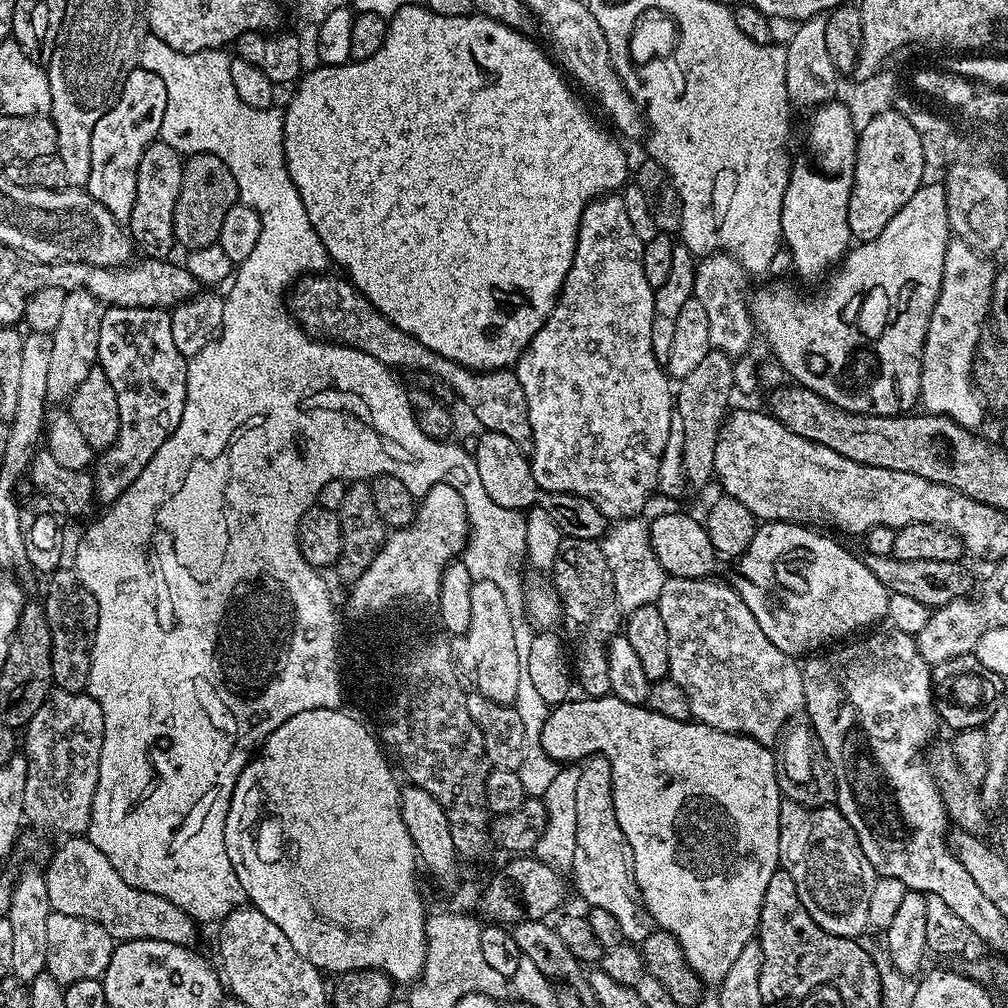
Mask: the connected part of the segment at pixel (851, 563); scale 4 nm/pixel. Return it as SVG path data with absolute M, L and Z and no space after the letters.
M764 522L759 525L750 546L739 557L740 577L734 580L734 587L742 602L750 606L750 614L758 618L762 634L788 656L797 658L823 649L827 640L836 635L856 632L875 620L884 620L888 615L889 592L878 578L864 565L863 559L843 548L836 540L811 532L811 527L800 522Z

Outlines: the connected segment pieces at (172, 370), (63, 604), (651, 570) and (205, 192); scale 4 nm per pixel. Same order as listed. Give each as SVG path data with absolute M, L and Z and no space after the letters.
M114 308L103 309L98 330L98 367L106 374L110 386L114 386L114 398L118 398L118 434L110 447L95 457L90 468L92 484L96 487L96 500L110 506L146 470L146 462L174 434L178 422L182 422L182 410L186 406L186 374L188 360L174 346L174 333L170 331L171 311L162 308Z
M71 567L57 568L47 580L48 589L44 592L42 603L50 630L52 683L62 691L83 693L90 678L90 654L98 626L98 602L94 602L94 594L82 586L78 574Z
M620 518L609 527L602 537L602 547L606 566L610 566L610 574L614 578L614 594L620 603L621 613L627 614L638 610L638 606L656 604L662 594L662 586L666 579L664 567L658 562L658 558L652 549L652 543L648 541L649 525L643 524L640 518Z
M191 153L184 161L182 190L178 190L178 202L174 206L174 234L176 244L184 250L201 248L217 243L222 234L222 222L240 198L240 191L230 174L230 166L214 154Z

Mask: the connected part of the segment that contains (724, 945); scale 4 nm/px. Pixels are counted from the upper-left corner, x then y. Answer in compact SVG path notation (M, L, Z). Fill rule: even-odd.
M614 695L595 698L569 698L564 703L551 709L542 726L541 747L546 754L554 756L560 748L560 740L584 740L588 750L607 756L612 767L612 793L618 826L622 826L622 834L626 834L626 842L630 842L634 862L632 877L636 880L636 888L640 892L646 910L652 915L653 925L659 931L669 932L678 938L682 946L682 954L698 973L700 979L708 986L719 986L726 978L726 970L737 960L742 946L746 946L757 935L760 926L762 898L766 898L766 885L780 868L780 851L778 850L778 818L780 817L780 801L782 799L782 780L778 775L778 760L773 749L767 744L760 744L754 738L742 736L739 732L723 732L699 722L666 718L657 712L651 712L647 706L627 704L622 698Z

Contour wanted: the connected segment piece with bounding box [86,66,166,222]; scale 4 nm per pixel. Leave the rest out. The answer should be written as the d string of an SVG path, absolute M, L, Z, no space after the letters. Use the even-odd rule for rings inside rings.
M137 66L126 78L126 82L122 86L120 96L114 102L114 106L110 110L106 110L106 114L102 114L102 118L98 118L98 126L94 126L94 138L90 138L90 178L86 185L86 191L95 200L102 202L102 206L118 221L127 222L130 218L130 210L134 210L136 183L138 182L138 162L142 162L142 154L146 150L146 146L159 137L160 127L162 126L162 114L166 114L166 86L162 86L162 78L158 78L158 74L154 74L150 70Z

